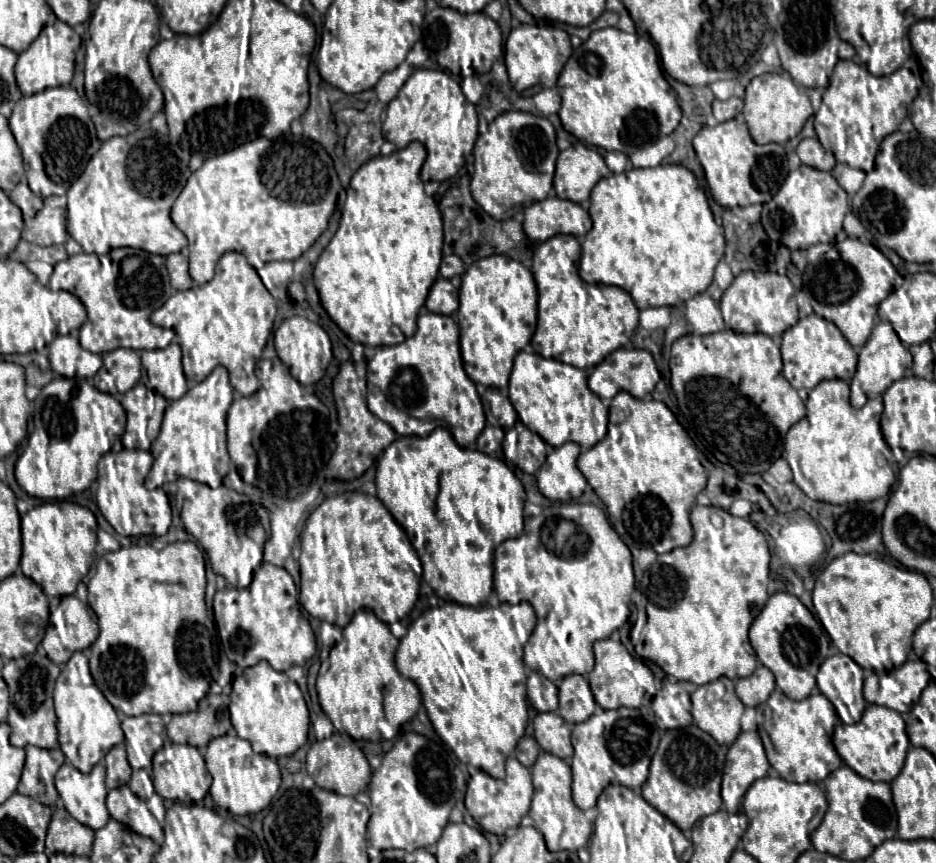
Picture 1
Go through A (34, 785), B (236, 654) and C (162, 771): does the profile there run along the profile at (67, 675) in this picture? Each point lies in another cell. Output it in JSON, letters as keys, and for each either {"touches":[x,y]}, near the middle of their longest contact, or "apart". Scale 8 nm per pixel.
{"A":{"touches":[63,753]},"B":"apart","C":"apart"}

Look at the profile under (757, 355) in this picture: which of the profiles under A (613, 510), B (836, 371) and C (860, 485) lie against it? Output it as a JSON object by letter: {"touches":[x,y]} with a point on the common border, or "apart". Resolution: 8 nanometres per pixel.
{"A":{"touches":[690,437]},"B":{"touches":[782,369]},"C":{"touches":[793,425]}}

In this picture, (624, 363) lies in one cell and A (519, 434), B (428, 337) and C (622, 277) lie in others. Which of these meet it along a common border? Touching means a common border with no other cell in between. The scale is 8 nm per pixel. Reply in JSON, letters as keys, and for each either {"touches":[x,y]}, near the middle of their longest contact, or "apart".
{"A":"apart","B":"apart","C":"apart"}

